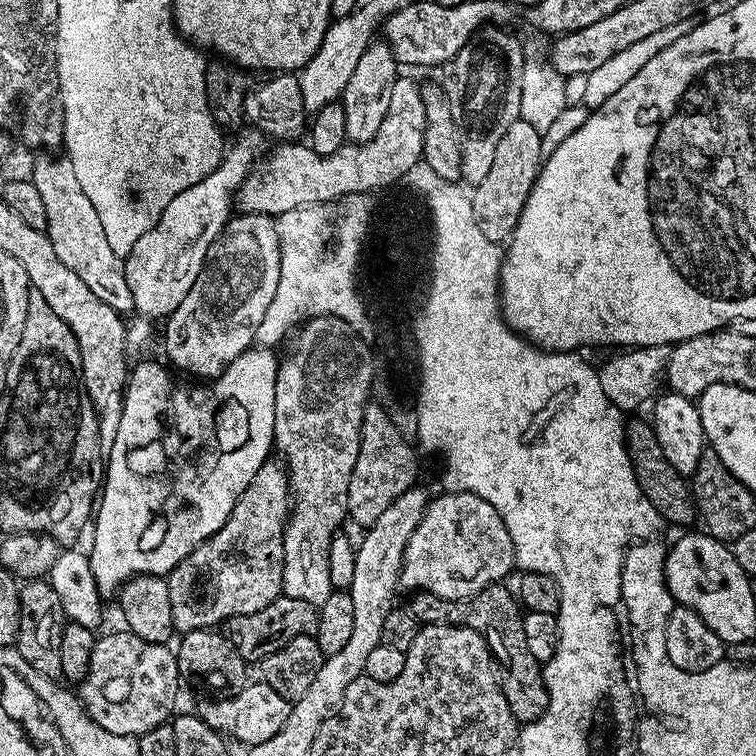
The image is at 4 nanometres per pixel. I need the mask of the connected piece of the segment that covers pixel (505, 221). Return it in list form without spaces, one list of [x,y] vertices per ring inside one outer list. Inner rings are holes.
[[[520,119],[510,122],[506,134],[502,134],[502,142],[498,142],[498,150],[494,150],[494,163],[486,178],[482,178],[482,182],[475,185],[471,193],[474,222],[478,222],[478,230],[482,230],[482,235],[490,238],[490,242],[500,244],[507,241],[518,226],[518,218],[526,206],[526,198],[530,198],[536,175],[540,173],[540,137],[529,123]]]

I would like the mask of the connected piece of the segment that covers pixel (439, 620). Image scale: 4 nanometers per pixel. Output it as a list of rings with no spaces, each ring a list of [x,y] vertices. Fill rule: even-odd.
[[[493,582],[465,600],[447,600],[420,590],[413,595],[416,597],[410,603],[410,611],[421,625],[455,624],[477,632],[487,642],[495,663],[502,669],[502,687],[510,710],[516,715],[517,721],[531,722],[539,720],[540,715],[548,711],[548,691],[544,685],[542,665],[536,661],[534,654],[530,654],[530,650],[526,650],[522,605],[513,589],[504,586],[503,583]]]

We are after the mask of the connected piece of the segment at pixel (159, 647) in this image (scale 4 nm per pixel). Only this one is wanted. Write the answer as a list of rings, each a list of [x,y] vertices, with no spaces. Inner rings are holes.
[[[121,630],[97,639],[88,672],[78,684],[78,697],[92,722],[110,734],[139,738],[173,719],[180,683],[176,653],[168,644],[146,642]]]

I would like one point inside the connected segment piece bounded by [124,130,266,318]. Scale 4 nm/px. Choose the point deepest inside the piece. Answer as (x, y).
(166, 261)

